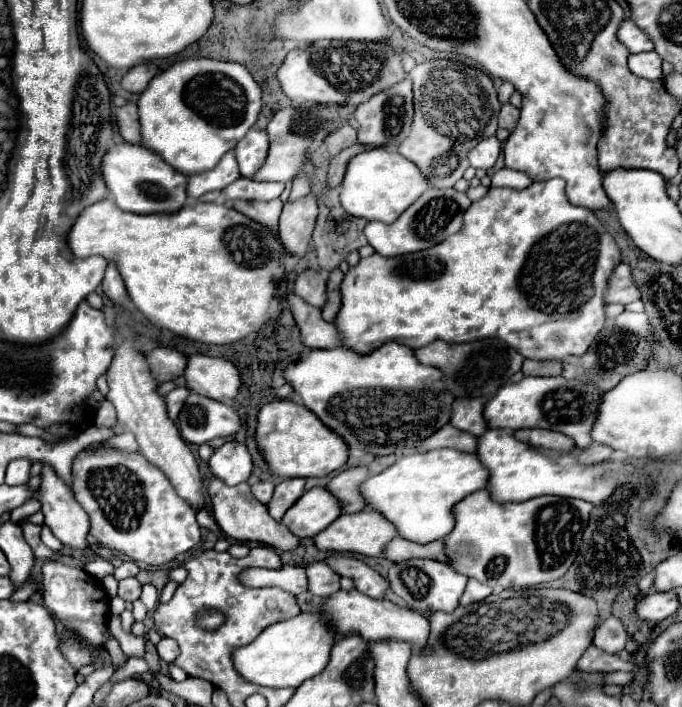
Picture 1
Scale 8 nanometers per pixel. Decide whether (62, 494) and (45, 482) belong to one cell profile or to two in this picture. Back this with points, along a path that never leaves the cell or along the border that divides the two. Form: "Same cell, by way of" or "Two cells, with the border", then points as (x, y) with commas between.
Same cell, by way of (53, 489)

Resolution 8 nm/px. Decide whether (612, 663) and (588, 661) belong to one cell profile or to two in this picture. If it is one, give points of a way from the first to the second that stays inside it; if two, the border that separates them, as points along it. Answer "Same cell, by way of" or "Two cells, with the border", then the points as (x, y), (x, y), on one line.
Same cell, by way of (588, 668)

